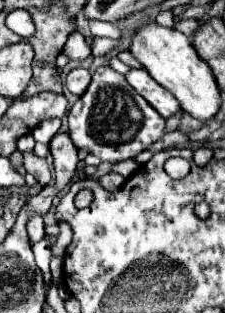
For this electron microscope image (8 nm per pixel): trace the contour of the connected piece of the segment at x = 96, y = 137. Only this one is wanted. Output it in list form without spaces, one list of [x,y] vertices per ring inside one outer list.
[[[111,67],[97,69],[89,89],[71,107],[67,117],[69,117],[69,137],[73,145],[77,149],[89,149],[101,161],[123,161],[123,159],[137,157],[141,151],[145,151],[153,141],[161,139],[161,135],[165,133],[163,117],[159,117],[159,113],[155,113],[155,109],[151,109],[151,105],[147,105],[147,101],[139,93],[135,93],[135,89],[131,93],[131,85],[127,83],[127,79],[123,79],[123,75],[113,71]]]

